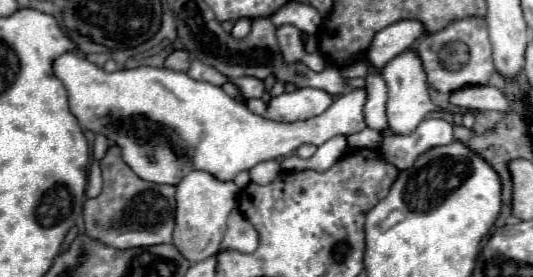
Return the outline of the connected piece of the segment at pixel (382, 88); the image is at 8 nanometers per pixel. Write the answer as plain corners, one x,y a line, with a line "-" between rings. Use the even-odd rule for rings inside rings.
358,62
342,70
344,76
362,76
366,80
366,104
364,104
364,120
368,128
384,130
386,128
386,98
388,88
380,74
372,74
366,62

